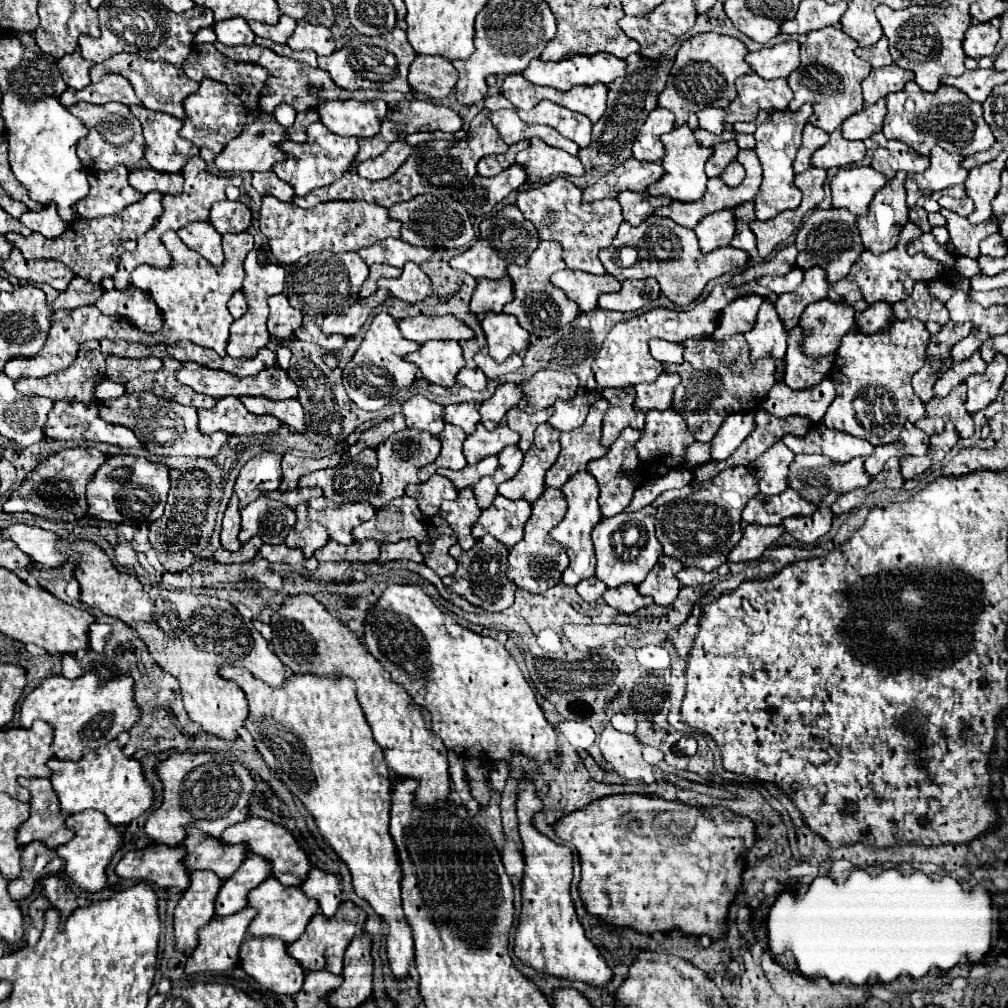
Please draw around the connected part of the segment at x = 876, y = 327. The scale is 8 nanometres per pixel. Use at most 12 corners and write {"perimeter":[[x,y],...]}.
{"perimeter":[[874,302],[856,312],[860,334],[888,332],[894,310],[888,302]]}

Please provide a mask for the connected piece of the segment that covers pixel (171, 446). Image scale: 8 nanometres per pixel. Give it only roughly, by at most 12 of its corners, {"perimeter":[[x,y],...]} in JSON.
{"perimeter":[[154,394],[98,406],[156,456],[216,458],[226,432],[198,430],[192,406]]}

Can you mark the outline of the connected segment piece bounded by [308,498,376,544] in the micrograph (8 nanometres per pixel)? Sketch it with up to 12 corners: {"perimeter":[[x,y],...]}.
{"perimeter":[[318,498],[308,518],[322,524],[340,544],[352,542],[352,528],[370,520],[368,502],[334,504]]}

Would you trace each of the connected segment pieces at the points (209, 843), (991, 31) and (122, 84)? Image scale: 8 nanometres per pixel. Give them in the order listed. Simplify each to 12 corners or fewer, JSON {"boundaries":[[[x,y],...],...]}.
{"boundaries":[[[188,828],[186,868],[230,878],[246,858],[242,848]],[[990,22],[972,24],[964,52],[974,60],[992,56],[1000,30]],[[106,74],[82,90],[60,96],[68,108],[76,102],[140,104],[120,74]]]}

